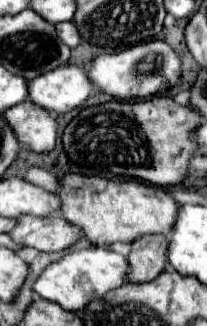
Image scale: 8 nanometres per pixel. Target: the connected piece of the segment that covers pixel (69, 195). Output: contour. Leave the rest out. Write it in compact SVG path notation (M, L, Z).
M58 174L60 210L56 212L66 222L80 228L84 238L94 246L110 246L114 242L132 242L142 234L168 234L174 224L176 202L156 186L144 186L136 180L110 180L104 176Z

